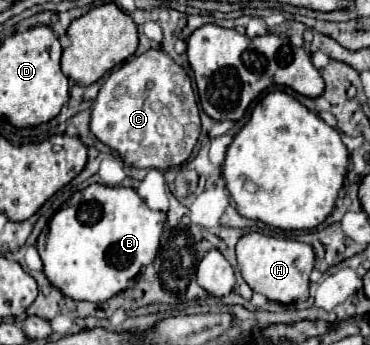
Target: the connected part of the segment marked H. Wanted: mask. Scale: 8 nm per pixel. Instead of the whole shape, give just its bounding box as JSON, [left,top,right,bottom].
[237,232,315,303]

